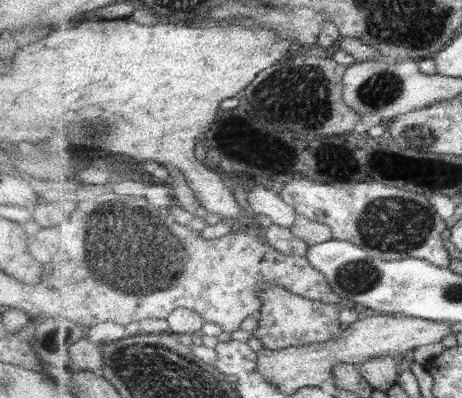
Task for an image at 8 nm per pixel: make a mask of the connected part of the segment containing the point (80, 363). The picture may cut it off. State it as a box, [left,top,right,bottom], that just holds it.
[69,337,104,372]

